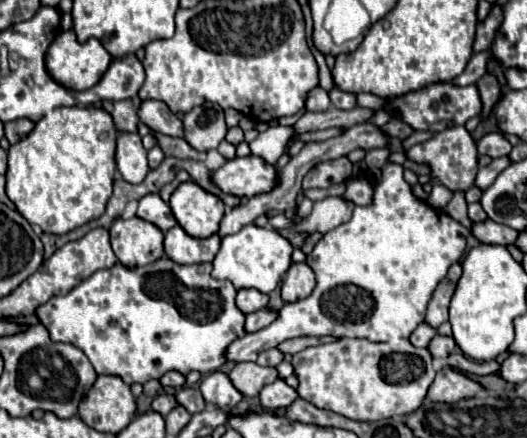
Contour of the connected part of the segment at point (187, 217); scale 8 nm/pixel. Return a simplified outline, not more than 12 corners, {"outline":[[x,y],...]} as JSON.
{"outline":[[193,180],[175,188],[169,206],[195,238],[215,234],[221,198]]}

